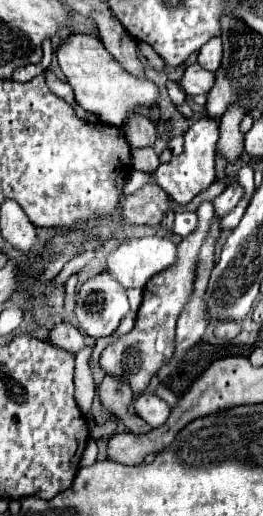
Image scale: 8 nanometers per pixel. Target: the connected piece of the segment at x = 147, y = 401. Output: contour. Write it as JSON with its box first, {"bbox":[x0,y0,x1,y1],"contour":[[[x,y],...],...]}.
{"bbox":[134,393,170,429],"contour":[[[142,393],[134,401],[136,401],[136,413],[154,429],[160,427],[170,415],[168,403],[156,397],[154,393]]]}

